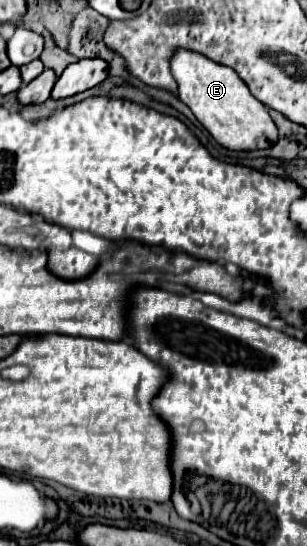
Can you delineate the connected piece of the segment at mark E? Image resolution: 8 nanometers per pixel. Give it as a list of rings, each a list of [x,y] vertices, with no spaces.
[[[179,50],[171,58],[171,72],[179,84],[179,100],[191,108],[195,118],[223,148],[253,152],[271,148],[279,140],[279,132],[267,108],[249,92],[235,70],[219,66],[203,54]]]

